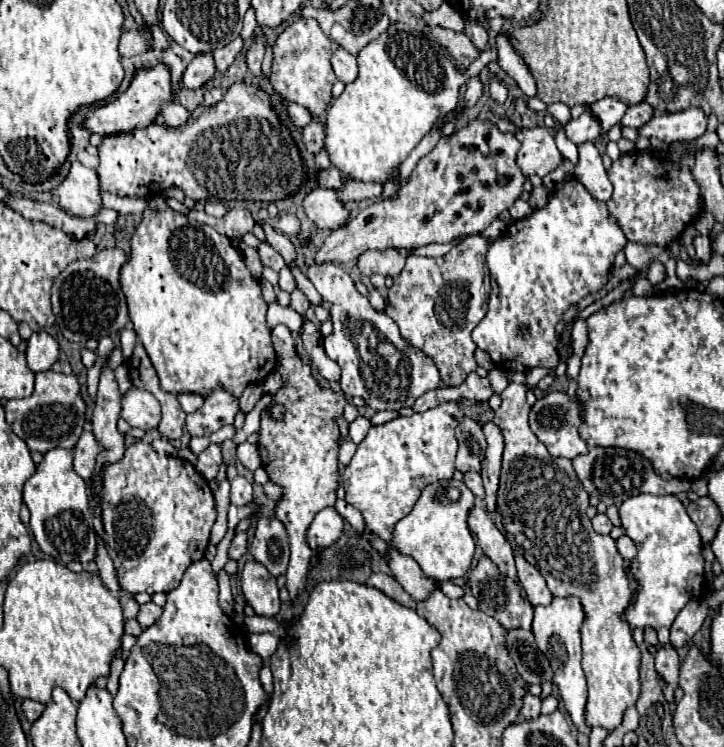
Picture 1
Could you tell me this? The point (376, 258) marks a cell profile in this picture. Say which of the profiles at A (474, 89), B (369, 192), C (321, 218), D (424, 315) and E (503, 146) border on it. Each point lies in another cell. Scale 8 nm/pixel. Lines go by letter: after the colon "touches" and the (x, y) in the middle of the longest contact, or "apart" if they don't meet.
A: apart
B: apart
C: apart
D: touches (401, 269)
E: touches (376, 249)

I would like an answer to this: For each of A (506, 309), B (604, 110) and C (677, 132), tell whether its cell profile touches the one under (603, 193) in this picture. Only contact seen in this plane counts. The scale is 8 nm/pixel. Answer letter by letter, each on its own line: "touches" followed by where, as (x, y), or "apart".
A: touches (589, 191)
B: apart
C: apart

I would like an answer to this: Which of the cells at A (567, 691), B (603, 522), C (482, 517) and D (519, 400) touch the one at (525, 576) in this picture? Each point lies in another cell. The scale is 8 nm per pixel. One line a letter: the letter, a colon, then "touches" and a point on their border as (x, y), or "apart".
A: touches (546, 604)
B: apart
C: touches (515, 568)
D: touches (537, 570)

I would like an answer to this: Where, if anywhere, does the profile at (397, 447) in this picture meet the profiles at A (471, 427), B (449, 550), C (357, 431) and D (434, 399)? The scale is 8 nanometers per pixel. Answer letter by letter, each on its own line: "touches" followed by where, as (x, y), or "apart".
A: touches (457, 442)
B: touches (415, 503)
C: touches (364, 436)
D: touches (429, 408)

